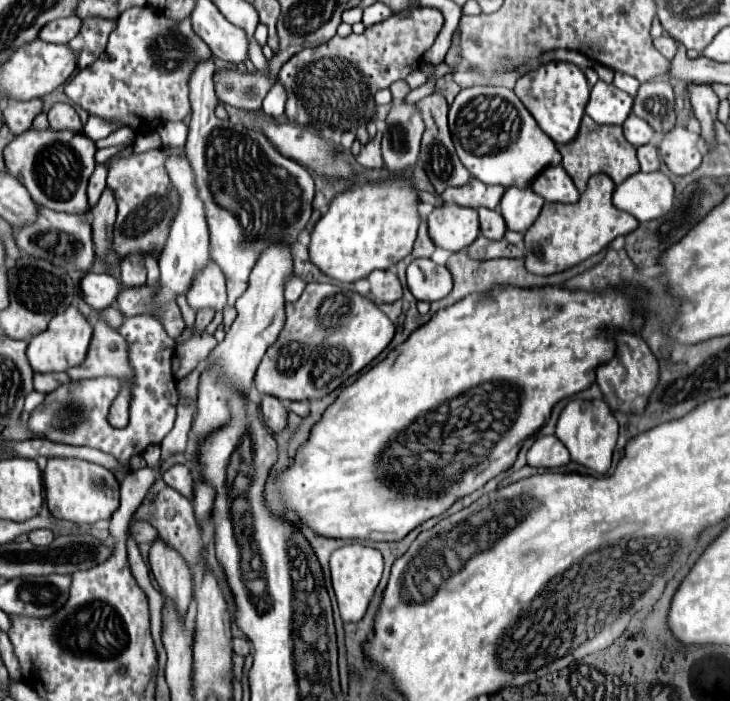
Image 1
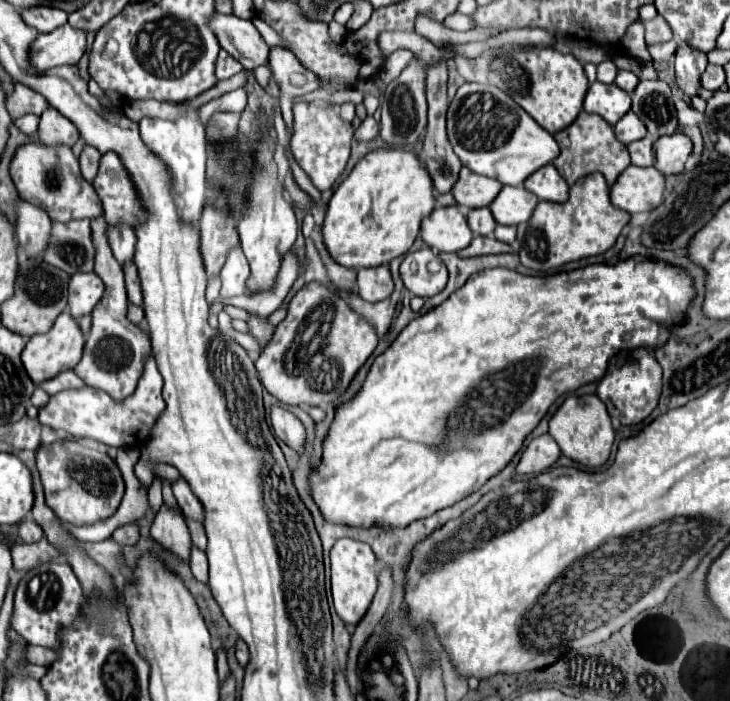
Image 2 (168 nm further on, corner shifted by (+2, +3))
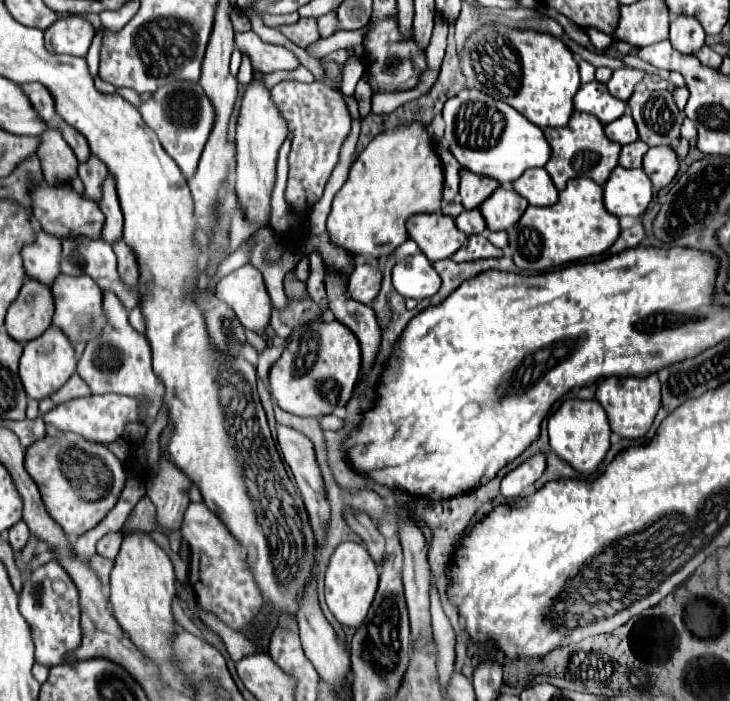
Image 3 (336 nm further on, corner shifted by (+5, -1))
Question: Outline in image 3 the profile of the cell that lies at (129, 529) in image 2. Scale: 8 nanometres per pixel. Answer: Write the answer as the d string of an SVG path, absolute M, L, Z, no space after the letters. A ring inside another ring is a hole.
M108 532L108 536L102 536L96 544L96 552L104 558L116 558L116 552L120 550L122 544L122 534L120 532Z

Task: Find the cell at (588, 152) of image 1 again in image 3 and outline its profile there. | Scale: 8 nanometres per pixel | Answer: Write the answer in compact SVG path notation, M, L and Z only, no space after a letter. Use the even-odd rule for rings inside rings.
M574 112L570 116L570 122L562 128L546 128L544 136L552 148L552 156L548 164L544 166L558 190L566 188L566 182L570 178L586 176L592 178L596 184L604 184L610 176L610 172L618 166L618 156L620 156L620 144L608 140L604 136L602 124L596 116L586 114L586 112Z

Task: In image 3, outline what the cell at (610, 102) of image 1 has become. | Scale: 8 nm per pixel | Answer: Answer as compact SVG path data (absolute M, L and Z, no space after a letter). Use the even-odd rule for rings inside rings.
M594 80L594 82L582 84L580 92L574 96L574 108L580 112L594 114L602 124L608 124L624 114L626 104L616 100L608 92L606 84Z

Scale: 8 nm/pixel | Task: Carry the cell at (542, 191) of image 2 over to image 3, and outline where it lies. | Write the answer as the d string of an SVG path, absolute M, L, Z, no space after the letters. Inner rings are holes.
M530 168L512 182L512 188L524 196L530 206L552 206L558 200L558 190L544 168Z

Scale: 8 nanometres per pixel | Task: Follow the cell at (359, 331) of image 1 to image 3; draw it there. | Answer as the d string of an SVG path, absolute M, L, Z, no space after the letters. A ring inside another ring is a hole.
M338 320L308 322L294 328L282 356L270 370L270 394L278 406L296 416L322 418L336 406L346 406L360 376L360 344Z

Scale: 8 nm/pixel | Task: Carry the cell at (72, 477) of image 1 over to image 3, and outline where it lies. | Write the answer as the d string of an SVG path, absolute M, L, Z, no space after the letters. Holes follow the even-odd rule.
M44 438L28 446L24 464L40 488L48 514L70 538L94 528L116 506L126 482L122 462L104 444Z

